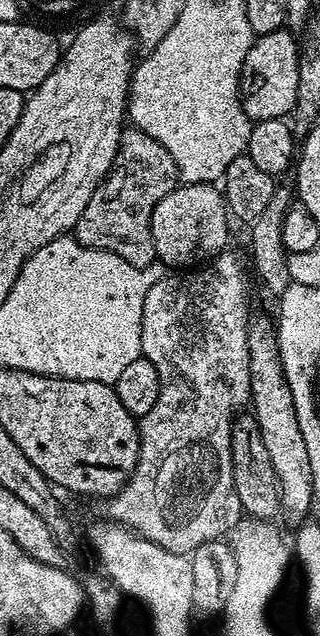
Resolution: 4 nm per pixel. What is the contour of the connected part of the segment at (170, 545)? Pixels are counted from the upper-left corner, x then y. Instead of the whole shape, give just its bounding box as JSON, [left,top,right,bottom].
[108,252,252,555]

